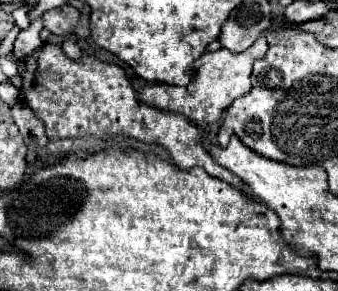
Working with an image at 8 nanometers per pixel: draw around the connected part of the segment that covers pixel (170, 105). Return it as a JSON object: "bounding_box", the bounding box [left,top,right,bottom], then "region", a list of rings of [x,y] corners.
{"bounding_box":[140,30,270,124],"region":[[[270,30],[262,32],[260,38],[244,52],[234,54],[226,48],[220,48],[216,52],[204,52],[196,62],[194,62],[194,74],[188,86],[178,88],[172,84],[156,84],[156,86],[148,86],[140,92],[140,100],[152,108],[158,110],[166,110],[166,112],[178,112],[184,114],[190,122],[194,124],[202,124],[202,120],[206,124],[216,122],[222,114],[222,110],[226,110],[238,96],[244,96],[244,92],[250,92],[250,74],[252,74],[252,64],[254,60],[262,58],[268,52],[268,36]]]}

